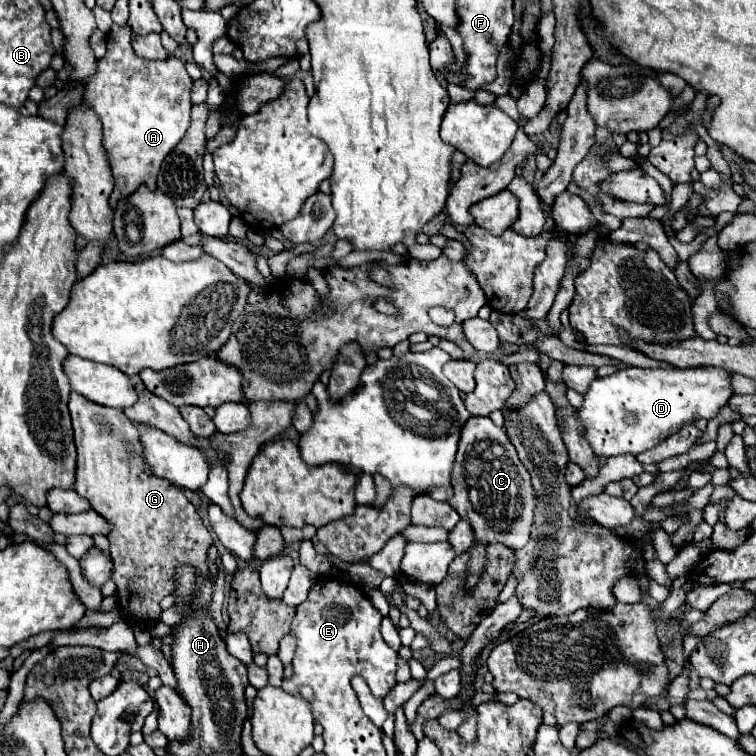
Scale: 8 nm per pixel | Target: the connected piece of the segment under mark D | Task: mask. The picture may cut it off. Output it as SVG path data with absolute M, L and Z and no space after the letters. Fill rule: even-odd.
M698 367L698 369L624 369L616 371L608 377L594 379L584 393L582 407L576 409L576 419L580 421L584 429L584 437L590 443L592 451L606 461L612 455L640 455L646 449L652 449L666 437L674 435L682 425L690 425L696 419L714 419L718 409L728 403L732 397L730 389L730 379L728 371L718 369L718 367ZM626 413L632 413L636 417L634 423L626 423L624 417Z

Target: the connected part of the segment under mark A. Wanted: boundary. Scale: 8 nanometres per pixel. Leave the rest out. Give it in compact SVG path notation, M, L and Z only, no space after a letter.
M112 25L108 37L106 37L108 51L98 61L96 75L86 83L86 105L96 111L96 115L102 121L102 145L108 153L108 161L114 173L114 189L120 197L134 193L140 185L148 185L150 189L156 189L156 177L162 167L164 157L180 143L182 135L186 133L190 125L190 89L192 79L184 67L184 63L176 57L170 57L166 61L144 61L136 55L132 47L132 29L128 25Z

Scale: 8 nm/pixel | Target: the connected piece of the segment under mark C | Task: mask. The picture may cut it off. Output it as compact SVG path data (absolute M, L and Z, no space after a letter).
M470 417L462 427L452 487L454 497L448 503L472 525L476 543L500 541L510 549L520 549L528 543L536 507L530 473L526 473L526 467L518 459L516 447L510 443L504 429L496 427L490 417Z

